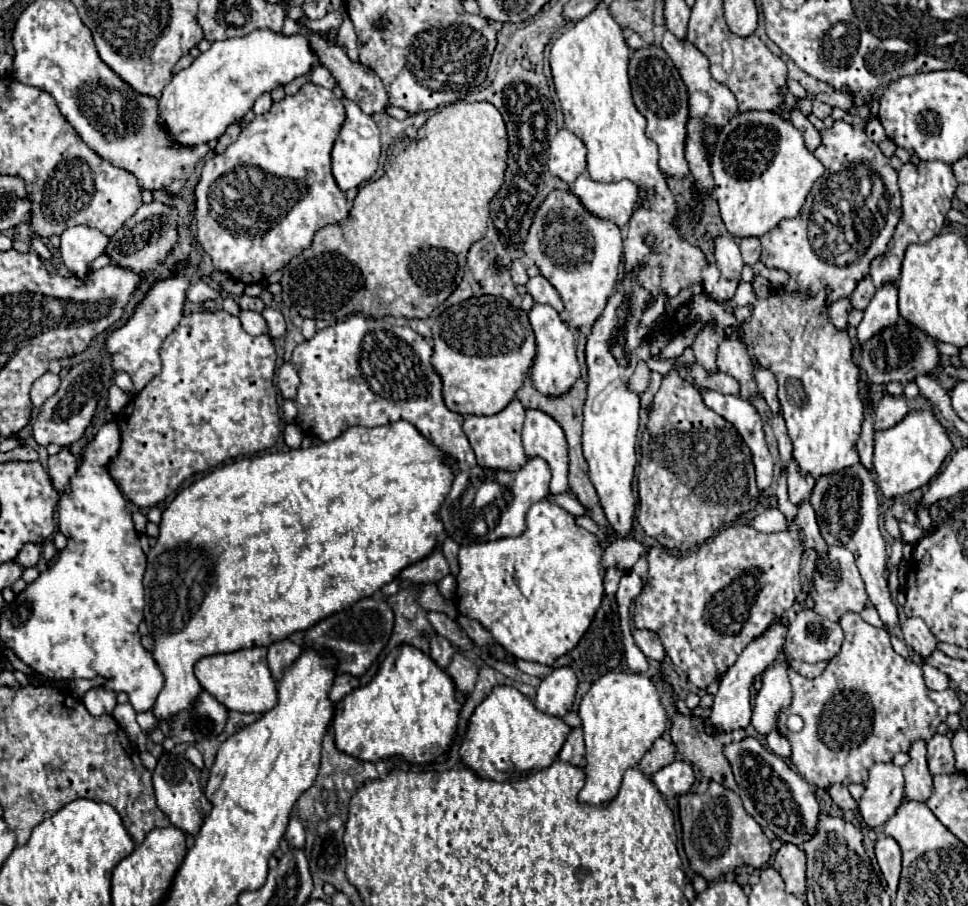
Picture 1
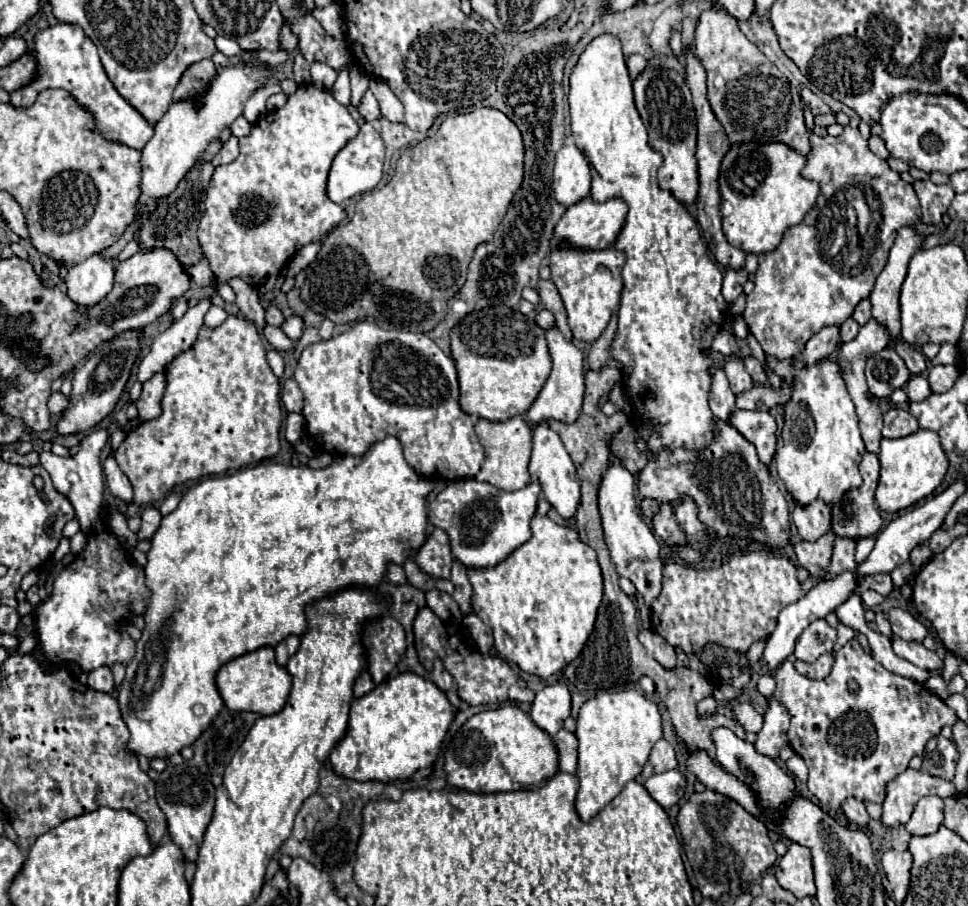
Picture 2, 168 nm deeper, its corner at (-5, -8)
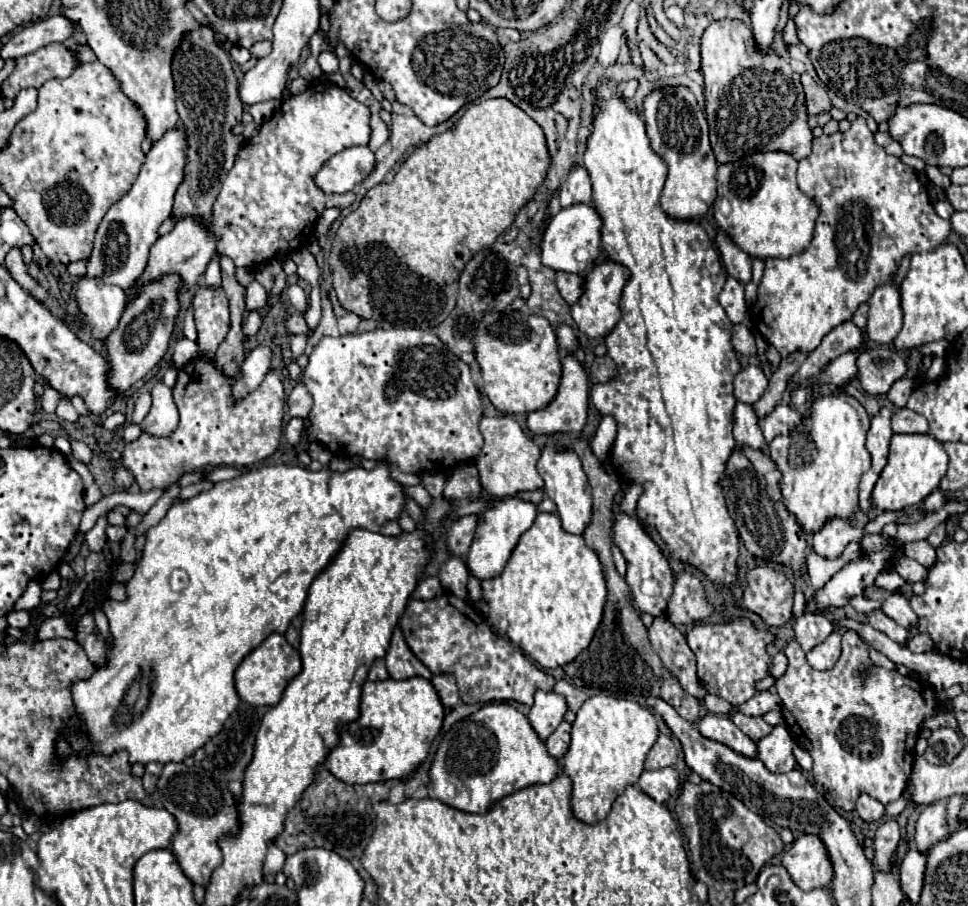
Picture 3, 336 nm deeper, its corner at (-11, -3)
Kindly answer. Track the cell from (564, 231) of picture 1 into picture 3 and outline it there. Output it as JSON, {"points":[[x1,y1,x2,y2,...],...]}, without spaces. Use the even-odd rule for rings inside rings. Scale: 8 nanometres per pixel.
{"points":[[608,257,600,263,596,263,592,273,584,275,582,297,578,299,576,305,572,305,572,319,576,321,580,333,584,333,586,337,598,339,598,337,604,337,606,333,612,331,612,327,620,319,620,307,618,305,620,305,622,289,628,283,628,275,630,275,630,271,622,263,616,263]]}

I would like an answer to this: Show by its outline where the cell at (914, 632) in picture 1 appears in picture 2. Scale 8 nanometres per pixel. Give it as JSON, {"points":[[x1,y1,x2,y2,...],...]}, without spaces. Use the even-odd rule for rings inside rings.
{"points":[[890,608,888,610,888,620,890,620,892,632,896,636,900,636,902,640,918,640,918,642,922,642,926,638,924,624,920,624,908,610]]}

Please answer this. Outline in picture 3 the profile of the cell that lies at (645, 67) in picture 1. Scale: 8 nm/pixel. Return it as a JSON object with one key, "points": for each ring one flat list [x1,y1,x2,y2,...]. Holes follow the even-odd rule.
{"points":[[660,87,644,99,644,121,652,149,668,163,660,205,674,219,700,219,716,199,716,157,708,139,708,123,688,87]]}

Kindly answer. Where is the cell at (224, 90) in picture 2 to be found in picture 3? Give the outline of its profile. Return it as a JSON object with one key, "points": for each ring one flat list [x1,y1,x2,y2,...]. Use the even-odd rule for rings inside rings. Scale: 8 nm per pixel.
{"points":[[178,123,172,131,166,131,150,149,146,155,146,163,140,169,138,179,134,181,132,189,114,203,106,217,102,219,96,239,94,239,94,251,88,261,88,273,92,277,100,277,104,283,118,285,124,291,128,291,134,281,142,275,146,261,148,261,148,249,158,239,158,227,162,221,166,221,172,213,174,193,178,185,184,179,184,167,188,159,188,141,186,141,186,127]]}

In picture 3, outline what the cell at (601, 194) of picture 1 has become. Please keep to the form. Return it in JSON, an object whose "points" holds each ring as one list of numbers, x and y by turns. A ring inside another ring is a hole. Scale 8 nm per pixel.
{"points":[[574,203,570,207,560,209,548,223,542,243,542,263,554,271,566,271,566,273,586,273,594,267,598,255,600,255,600,227,602,219,600,213,588,205,588,203]]}

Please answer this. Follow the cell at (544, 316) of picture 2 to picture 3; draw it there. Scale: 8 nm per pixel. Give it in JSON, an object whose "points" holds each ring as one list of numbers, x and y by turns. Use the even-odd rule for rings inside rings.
{"points":[[558,323,558,325,554,327,554,331,556,331,556,337,558,337,558,343,560,343,560,347,564,347,564,349,570,349,570,351,576,351,576,349,578,349,578,339,576,339,574,331,572,331,568,325,564,325,564,323]]}

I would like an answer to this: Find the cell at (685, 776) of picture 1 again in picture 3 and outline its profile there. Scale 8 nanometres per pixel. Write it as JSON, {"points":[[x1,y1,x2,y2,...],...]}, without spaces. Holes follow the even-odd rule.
{"points":[[674,767,656,771,644,771,638,779,638,787,658,803,666,803,680,787,680,777]]}

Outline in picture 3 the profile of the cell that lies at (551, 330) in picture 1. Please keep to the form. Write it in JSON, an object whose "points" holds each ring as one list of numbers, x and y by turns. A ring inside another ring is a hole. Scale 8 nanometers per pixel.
{"points":[[572,351,562,355,562,379,554,399,538,411,528,413,528,429,532,433,580,433,586,425,588,417,588,375,582,363,576,359]]}

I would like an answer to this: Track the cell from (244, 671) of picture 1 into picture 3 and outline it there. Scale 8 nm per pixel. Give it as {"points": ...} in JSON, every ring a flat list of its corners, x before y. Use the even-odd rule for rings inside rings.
{"points":[[274,633,262,645,258,645,252,653,248,653,238,665,234,673,236,691,240,699,250,705,276,705,280,701,280,695,284,693,284,687,290,683,292,677,300,673,300,669,302,669,300,653,286,643,284,635]]}

